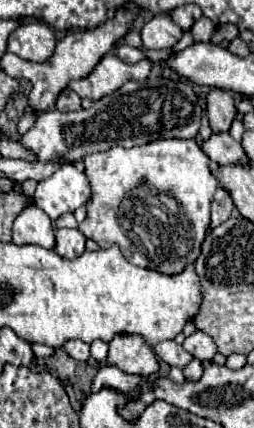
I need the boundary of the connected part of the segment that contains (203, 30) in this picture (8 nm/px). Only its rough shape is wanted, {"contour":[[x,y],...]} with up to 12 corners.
{"contour":[[202,16],[191,26],[195,42],[211,40],[215,24]]}

